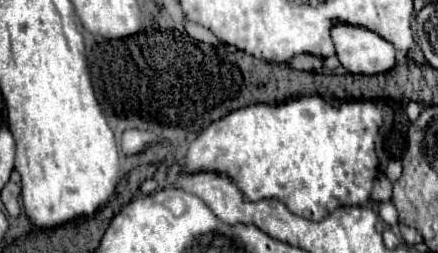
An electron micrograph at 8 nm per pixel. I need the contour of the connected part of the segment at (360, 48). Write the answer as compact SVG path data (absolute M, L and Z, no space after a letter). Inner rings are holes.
M338 25L332 31L336 55L342 67L356 75L380 75L396 67L396 51L380 35L364 27Z

